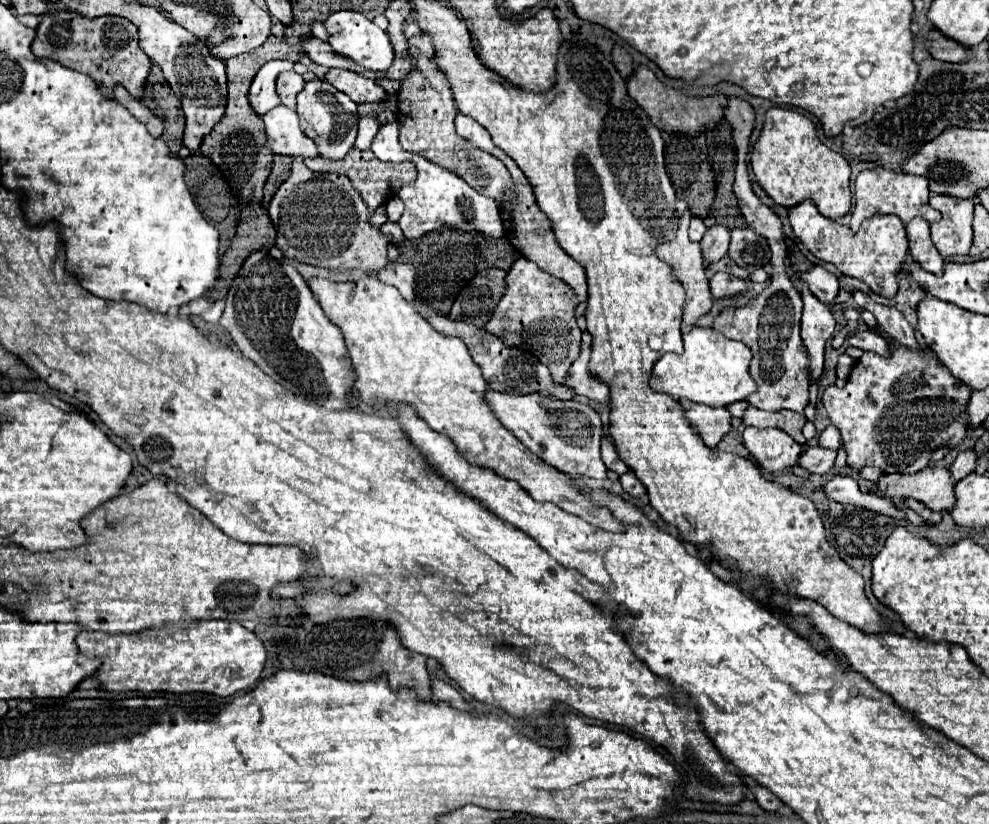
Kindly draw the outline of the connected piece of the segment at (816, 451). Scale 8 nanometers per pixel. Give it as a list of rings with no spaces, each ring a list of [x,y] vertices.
[[[815,446],[815,448],[809,448],[807,452],[803,452],[799,456],[797,464],[801,464],[803,468],[807,468],[813,474],[827,474],[831,470],[835,458],[837,458],[837,450],[827,450],[827,448]]]

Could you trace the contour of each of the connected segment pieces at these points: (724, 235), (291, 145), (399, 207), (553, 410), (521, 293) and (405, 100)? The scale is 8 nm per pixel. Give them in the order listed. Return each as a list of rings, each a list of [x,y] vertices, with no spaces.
[[[715,224],[705,232],[705,236],[701,240],[705,264],[715,262],[715,260],[719,260],[719,258],[723,258],[727,254],[729,238],[731,238],[731,232],[723,224]]]
[[[285,104],[269,110],[263,116],[265,132],[267,132],[267,146],[273,154],[287,154],[287,156],[317,156],[317,146],[313,138],[305,136],[299,128],[297,112]]]
[[[395,196],[395,198],[391,198],[387,204],[385,204],[385,208],[387,208],[387,216],[389,216],[389,220],[393,220],[393,222],[397,222],[399,218],[401,218],[401,212],[403,212],[403,204],[401,204],[401,200]]]
[[[487,388],[485,402],[497,416],[497,420],[537,458],[551,464],[553,468],[567,472],[571,476],[605,478],[605,464],[599,454],[601,440],[601,418],[599,414],[583,402],[577,400],[557,400],[549,394],[509,394]]]
[[[525,258],[515,260],[505,282],[507,290],[485,330],[501,336],[507,346],[517,346],[533,352],[543,364],[549,366],[553,380],[557,380],[557,384],[563,384],[569,366],[581,350],[581,330],[575,324],[577,298],[573,292],[569,292],[569,284],[561,284],[561,280],[549,276],[537,268],[537,264]]]
[[[429,34],[413,36],[409,54],[413,58],[413,72],[403,80],[403,88],[397,94],[399,96],[397,120],[401,122],[401,134],[399,134],[401,146],[409,152],[417,152],[425,156],[427,160],[435,164],[441,164],[443,168],[449,168],[451,172],[457,172],[479,194],[493,198],[497,206],[501,208],[505,202],[505,196],[513,192],[513,182],[509,180],[509,172],[501,160],[481,150],[479,150],[479,158],[473,158],[471,152],[477,148],[469,144],[467,140],[463,140],[461,136],[457,136],[455,124],[453,124],[453,118],[455,118],[453,92],[449,88],[449,82],[445,80],[445,74],[435,64],[433,38]]]

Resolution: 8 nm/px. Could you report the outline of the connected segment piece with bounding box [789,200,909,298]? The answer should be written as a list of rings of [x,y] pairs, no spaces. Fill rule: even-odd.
[[[803,200],[801,204],[789,208],[789,222],[795,236],[823,262],[835,264],[843,274],[861,278],[873,292],[881,296],[891,298],[897,292],[895,274],[901,270],[901,260],[905,260],[905,256],[909,254],[905,224],[899,216],[873,216],[861,224],[859,232],[853,232],[849,226],[843,226],[819,214],[817,206],[811,200]]]

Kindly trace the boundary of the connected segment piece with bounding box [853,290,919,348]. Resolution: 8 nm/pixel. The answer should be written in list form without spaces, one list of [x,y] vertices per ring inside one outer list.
[[[853,290],[853,298],[855,302],[873,312],[875,318],[877,318],[877,326],[881,330],[885,330],[891,338],[895,338],[897,342],[905,344],[905,346],[911,346],[915,348],[919,342],[917,342],[917,336],[915,336],[915,330],[911,328],[911,324],[905,320],[903,312],[899,312],[895,306],[883,306],[883,304],[877,304],[873,302],[873,298],[861,290]]]

